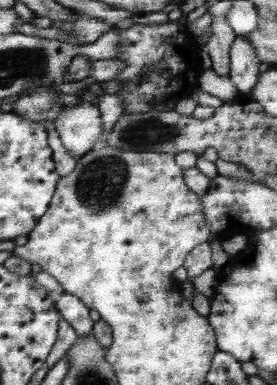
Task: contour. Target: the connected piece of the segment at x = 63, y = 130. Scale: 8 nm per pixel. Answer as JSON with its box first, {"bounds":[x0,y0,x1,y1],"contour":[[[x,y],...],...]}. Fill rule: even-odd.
{"bounds":[54,99,105,160],"contour":[[[80,99],[74,107],[64,107],[56,116],[54,127],[64,150],[78,160],[94,148],[105,126],[100,123],[100,113],[92,103]]]}

